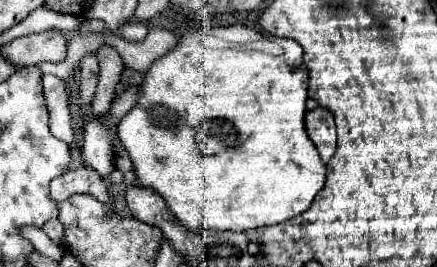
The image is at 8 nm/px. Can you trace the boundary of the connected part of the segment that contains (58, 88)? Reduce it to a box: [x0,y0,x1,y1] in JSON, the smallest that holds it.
[43,75,73,143]

